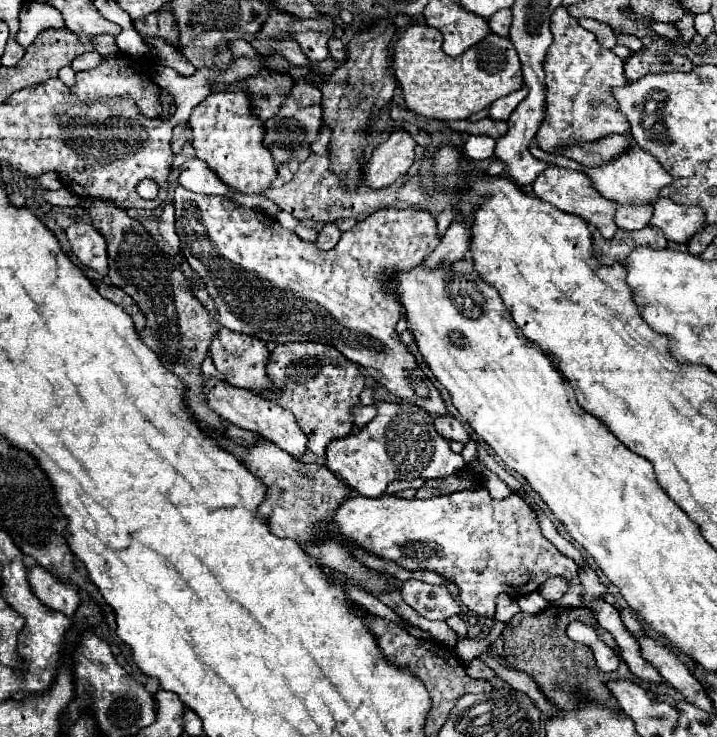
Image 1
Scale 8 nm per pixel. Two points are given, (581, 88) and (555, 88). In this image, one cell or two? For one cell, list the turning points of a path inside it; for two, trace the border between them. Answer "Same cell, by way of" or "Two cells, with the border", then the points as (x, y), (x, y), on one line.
Same cell, by way of (568, 88)

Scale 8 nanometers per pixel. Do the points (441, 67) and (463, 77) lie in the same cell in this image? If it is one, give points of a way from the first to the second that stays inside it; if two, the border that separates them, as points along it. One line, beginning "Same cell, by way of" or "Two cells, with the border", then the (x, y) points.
Same cell, by way of (451, 79)

